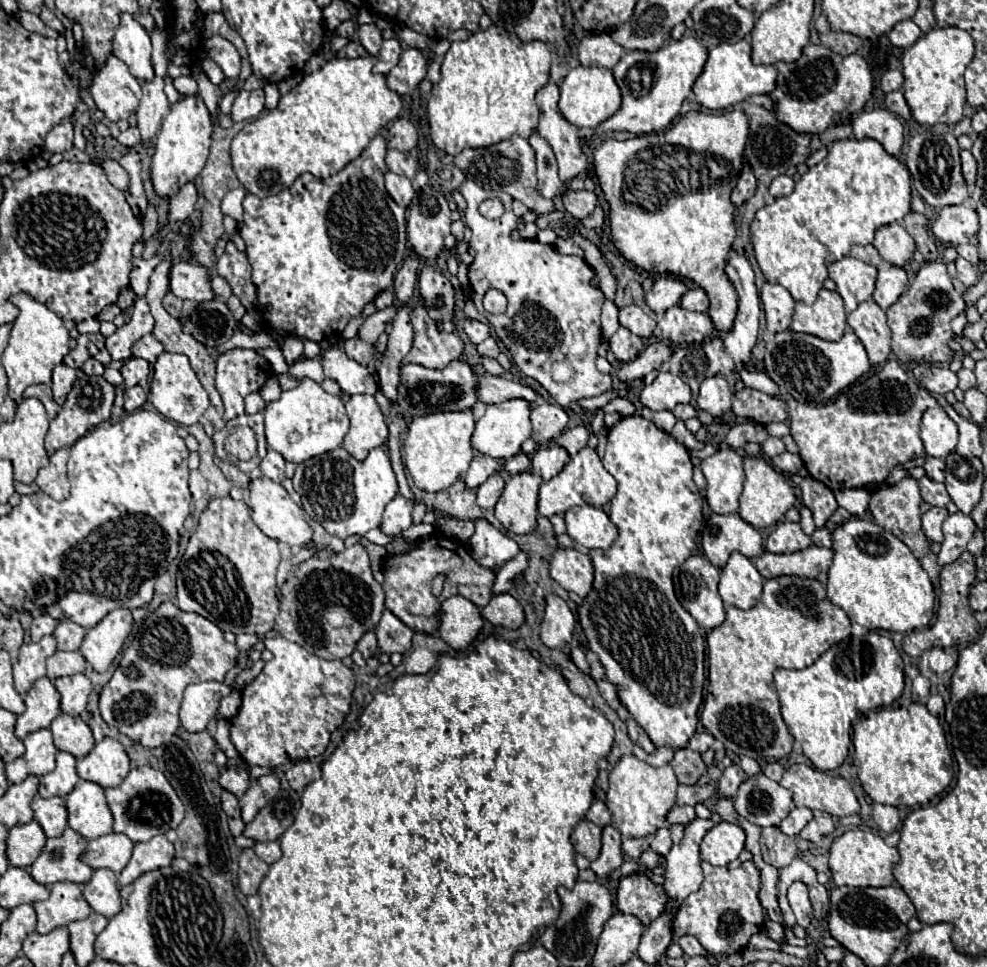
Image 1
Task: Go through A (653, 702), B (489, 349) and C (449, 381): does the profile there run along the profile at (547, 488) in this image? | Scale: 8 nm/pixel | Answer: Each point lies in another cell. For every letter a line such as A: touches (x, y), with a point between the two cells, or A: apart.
A: touches (614, 480)
B: apart
C: apart

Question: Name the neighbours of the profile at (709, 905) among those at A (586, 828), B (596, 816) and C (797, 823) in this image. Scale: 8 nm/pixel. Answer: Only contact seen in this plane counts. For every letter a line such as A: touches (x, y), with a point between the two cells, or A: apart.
A: apart
B: apart
C: apart

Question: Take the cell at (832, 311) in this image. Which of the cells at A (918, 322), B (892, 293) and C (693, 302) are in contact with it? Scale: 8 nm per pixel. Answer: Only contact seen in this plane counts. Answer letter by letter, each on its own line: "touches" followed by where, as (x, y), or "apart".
A: apart
B: apart
C: apart

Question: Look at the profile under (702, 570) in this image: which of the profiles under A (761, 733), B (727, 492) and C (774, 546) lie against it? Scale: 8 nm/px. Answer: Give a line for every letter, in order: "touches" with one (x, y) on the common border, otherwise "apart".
A: touches (719, 624)
B: apart
C: apart

